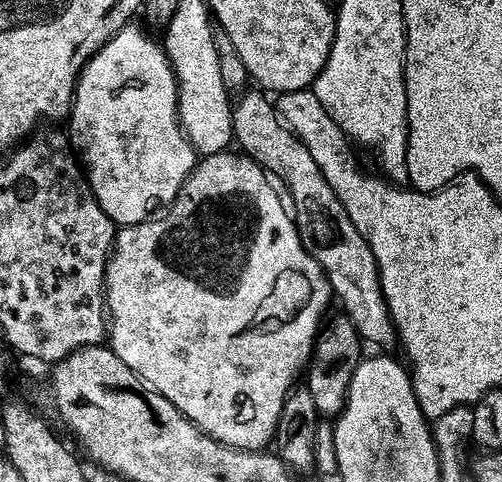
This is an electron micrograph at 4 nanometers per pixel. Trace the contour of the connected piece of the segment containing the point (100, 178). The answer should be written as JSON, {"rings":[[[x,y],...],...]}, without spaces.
{"rings":[[[127,25],[121,27],[110,40],[108,40],[102,48],[100,48],[78,72],[78,84],[74,86],[74,102],[70,108],[68,116],[68,138],[71,147],[74,148],[85,172],[86,179],[90,183],[92,193],[96,197],[96,201],[100,205],[100,209],[104,209],[104,213],[108,213],[108,217],[115,225],[122,227],[130,227],[133,223],[144,223],[155,213],[161,212],[163,209],[169,208],[174,202],[174,198],[180,193],[180,189],[192,172],[196,164],[196,152],[194,146],[186,140],[186,134],[182,131],[182,126],[178,120],[178,78],[174,75],[174,67],[170,64],[170,59],[166,56],[165,46],[161,42],[158,43],[150,35],[145,35],[140,28],[135,25]]]}

